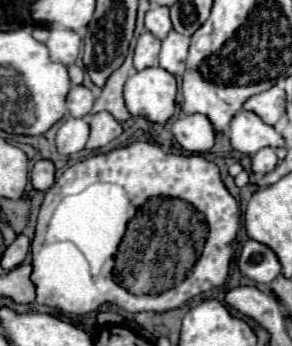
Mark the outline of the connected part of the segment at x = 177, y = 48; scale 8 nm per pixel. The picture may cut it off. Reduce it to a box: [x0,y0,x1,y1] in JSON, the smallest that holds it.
[160,31,190,75]

